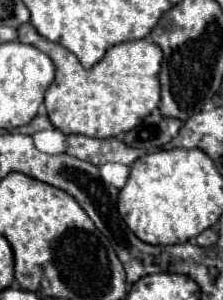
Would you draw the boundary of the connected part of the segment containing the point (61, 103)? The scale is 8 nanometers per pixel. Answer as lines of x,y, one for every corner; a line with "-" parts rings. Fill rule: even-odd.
29,23
21,25
17,33
21,43
37,47
49,55
55,65
55,81
45,93
45,107
51,123
65,135
81,133
87,137
115,137
131,131
143,117
159,107
159,69
163,53
149,39
113,45
91,71
85,71
71,51
59,43
47,41

